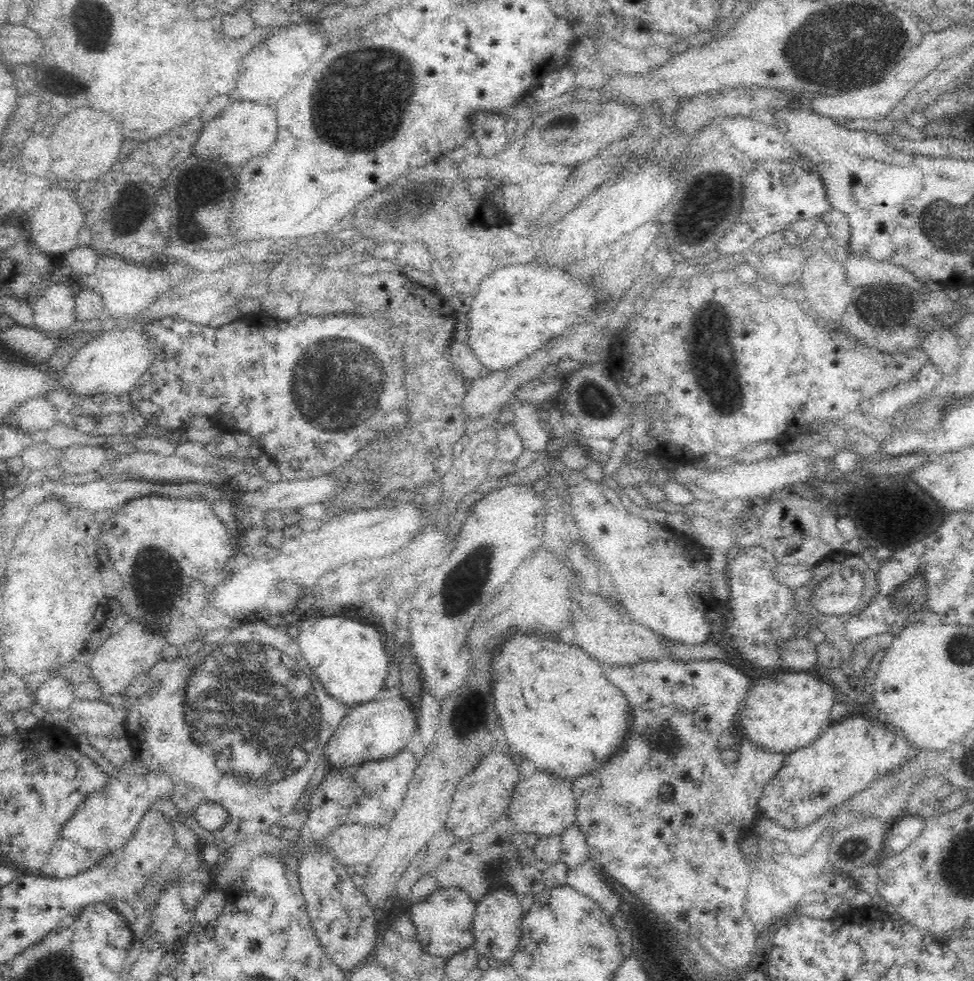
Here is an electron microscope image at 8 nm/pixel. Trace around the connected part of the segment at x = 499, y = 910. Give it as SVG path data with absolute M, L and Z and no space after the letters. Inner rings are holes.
M496 887L488 891L477 903L473 917L473 948L480 954L485 964L508 962L514 956L521 940L521 925L524 919L524 904L510 887Z

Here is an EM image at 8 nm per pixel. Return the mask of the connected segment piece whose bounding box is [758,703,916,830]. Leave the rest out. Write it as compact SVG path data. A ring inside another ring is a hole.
M848 704L839 714L850 714L850 718L838 720L840 724L826 728L812 744L795 750L786 756L782 768L766 785L758 801L759 819L769 818L780 824L779 828L796 830L816 822L824 813L850 800L855 794L868 788L871 782L886 773L901 767L914 755L916 748L902 734L887 726L879 717L871 715L860 704Z

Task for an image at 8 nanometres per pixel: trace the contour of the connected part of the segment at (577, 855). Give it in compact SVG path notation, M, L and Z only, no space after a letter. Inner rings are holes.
M574 824L560 832L560 856L558 860L562 861L569 870L578 868L589 859L589 852L584 833L581 828Z

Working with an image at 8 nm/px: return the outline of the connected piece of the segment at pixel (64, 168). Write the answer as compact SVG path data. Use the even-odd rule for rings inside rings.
M78 108L70 112L54 130L48 134L51 142L50 177L61 183L79 184L106 174L118 158L122 140L120 126L108 126L108 118L100 110Z

